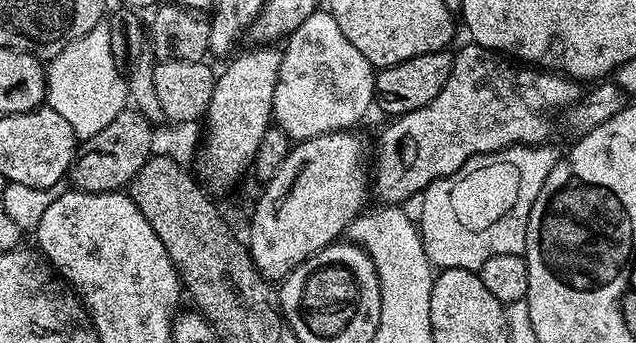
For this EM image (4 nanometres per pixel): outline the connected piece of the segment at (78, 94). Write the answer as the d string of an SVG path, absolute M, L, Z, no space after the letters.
M109 24L92 27L88 35L80 35L60 55L49 58L46 71L45 104L72 126L79 142L100 135L120 111L128 105L128 81L120 70L120 62L112 55L112 35Z

